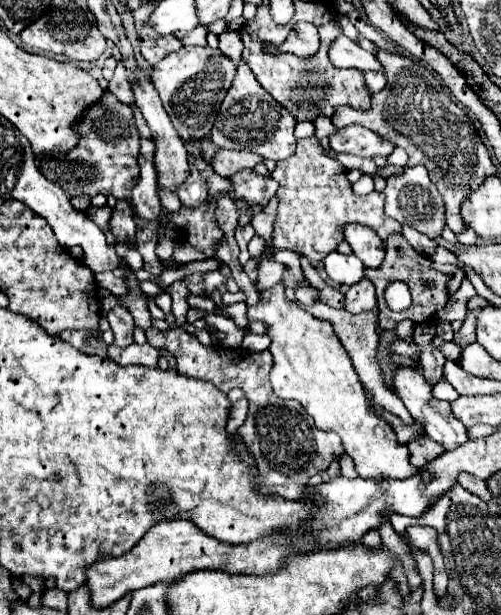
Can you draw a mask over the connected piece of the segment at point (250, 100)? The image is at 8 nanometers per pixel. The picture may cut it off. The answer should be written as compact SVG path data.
M240 61L232 87L228 89L220 105L210 139L214 141L214 145L224 149L246 149L262 155L264 159L282 161L294 155L294 147L296 147L294 125L296 119L278 101L274 101L270 93L262 89L262 85L252 75L250 67L244 61Z

